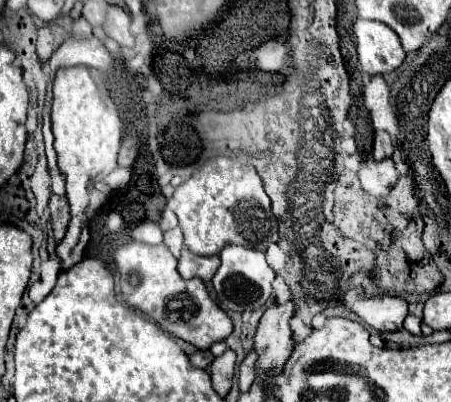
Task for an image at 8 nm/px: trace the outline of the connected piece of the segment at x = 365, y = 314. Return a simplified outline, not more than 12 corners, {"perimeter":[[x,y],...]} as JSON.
{"perimeter":[[344,295],[344,305],[380,333],[402,329],[400,297]]}

